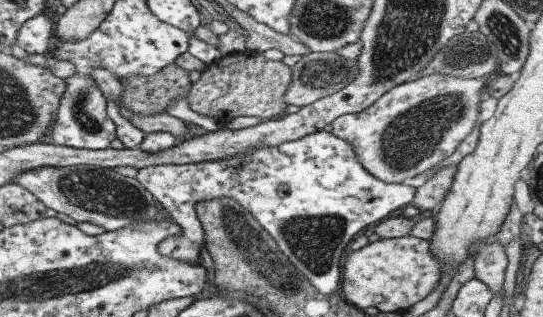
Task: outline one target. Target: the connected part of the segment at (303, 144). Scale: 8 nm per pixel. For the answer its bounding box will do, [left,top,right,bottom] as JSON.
[136,132,416,295]

